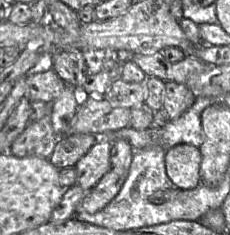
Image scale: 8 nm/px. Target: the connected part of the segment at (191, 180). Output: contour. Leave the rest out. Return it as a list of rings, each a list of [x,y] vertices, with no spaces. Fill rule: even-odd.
[[[180,144],[167,150],[165,156],[166,173],[178,189],[190,190],[200,184],[200,149],[188,144]]]

